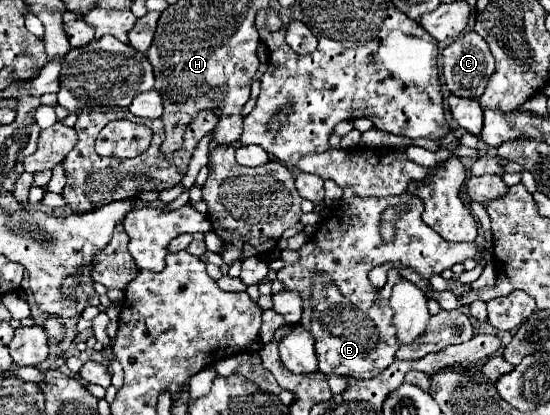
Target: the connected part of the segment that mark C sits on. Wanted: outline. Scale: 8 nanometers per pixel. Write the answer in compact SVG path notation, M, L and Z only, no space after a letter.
M465 32L465 34L457 36L441 54L443 54L445 84L447 84L449 92L453 96L477 100L485 92L485 86L495 72L495 60L493 60L493 54L491 54L487 42L477 32Z

